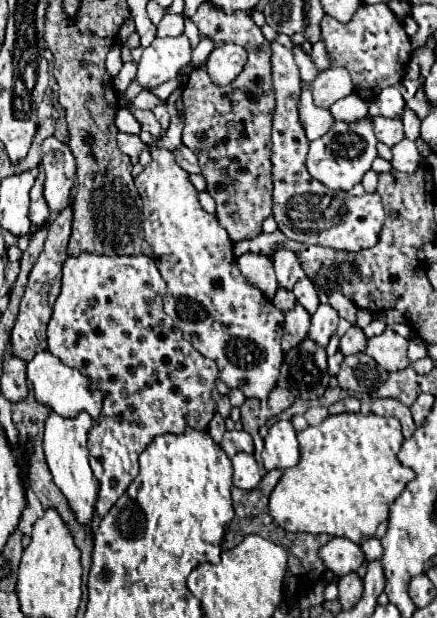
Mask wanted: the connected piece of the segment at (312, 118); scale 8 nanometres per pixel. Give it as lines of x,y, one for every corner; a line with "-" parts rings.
308,85
302,87
300,101
298,101
298,113
300,113
300,123
302,123
302,127
306,131
306,137
310,141
314,141
320,135
328,133
328,129
334,123
334,117
330,115
328,109
320,109
320,107
314,105
312,91
310,91

